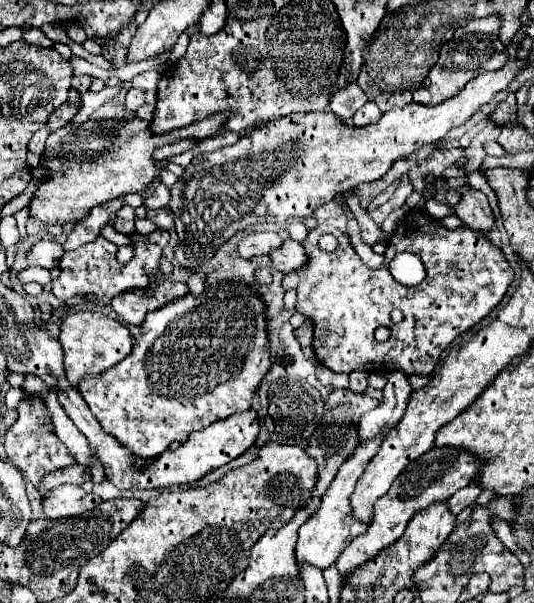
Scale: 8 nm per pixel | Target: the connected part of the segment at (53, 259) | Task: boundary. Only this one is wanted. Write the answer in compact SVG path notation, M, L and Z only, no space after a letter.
M40 240L40 242L36 242L32 246L32 250L28 252L26 260L28 260L28 264L34 264L34 266L42 266L42 268L52 270L54 266L56 268L60 266L62 254L64 254L64 246L60 242Z

